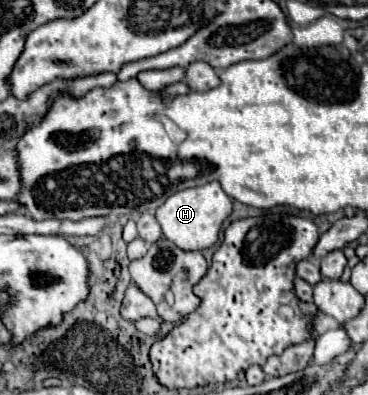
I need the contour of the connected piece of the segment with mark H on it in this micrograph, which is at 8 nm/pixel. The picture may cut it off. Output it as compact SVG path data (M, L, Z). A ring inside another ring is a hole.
M210 181L206 185L182 189L170 195L166 203L156 209L156 219L168 241L172 241L184 251L202 251L218 241L222 223L224 219L230 217L230 213L232 213L232 199L224 193L218 181Z

